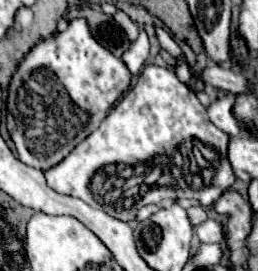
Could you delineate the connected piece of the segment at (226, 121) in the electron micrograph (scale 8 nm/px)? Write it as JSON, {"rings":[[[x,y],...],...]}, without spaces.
{"rings":[[[225,95],[223,99],[217,99],[209,105],[207,113],[213,125],[217,125],[221,131],[225,131],[231,137],[239,137],[241,129],[239,129],[239,121],[233,115],[233,105],[235,105],[235,97],[233,95]]]}

